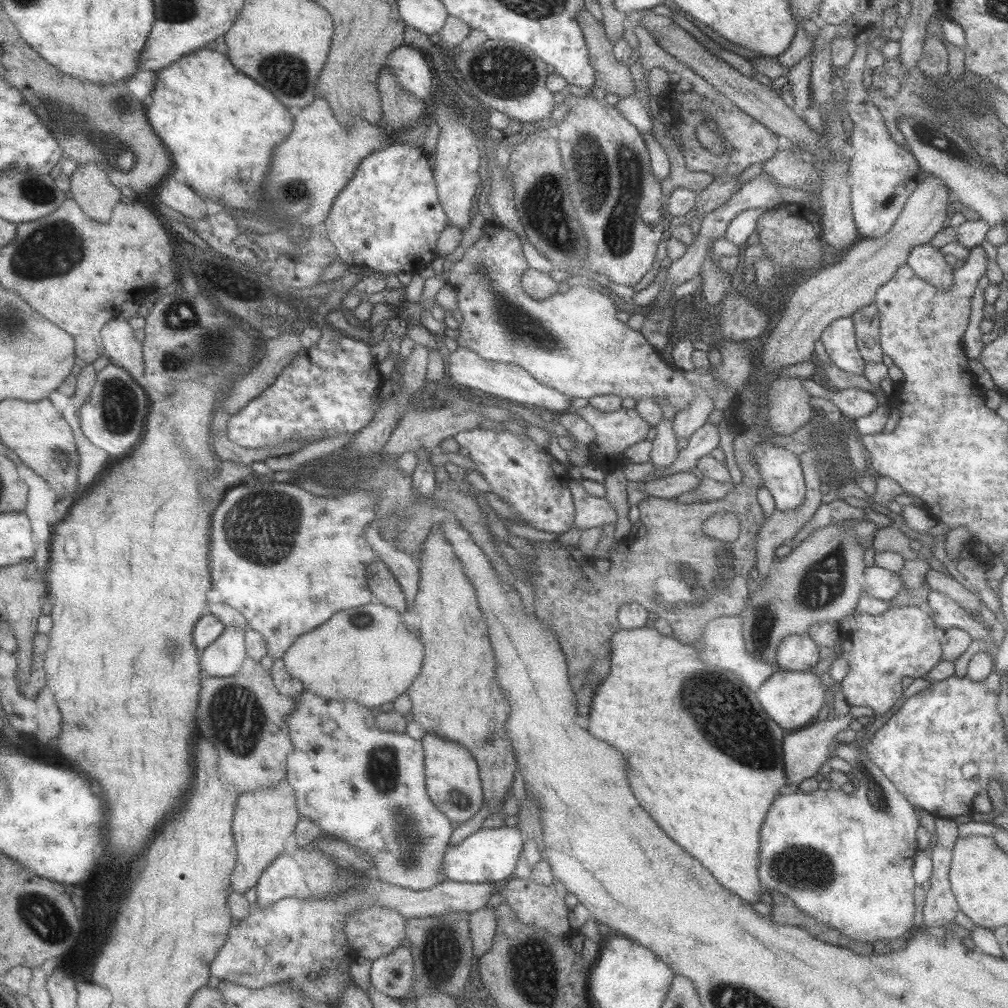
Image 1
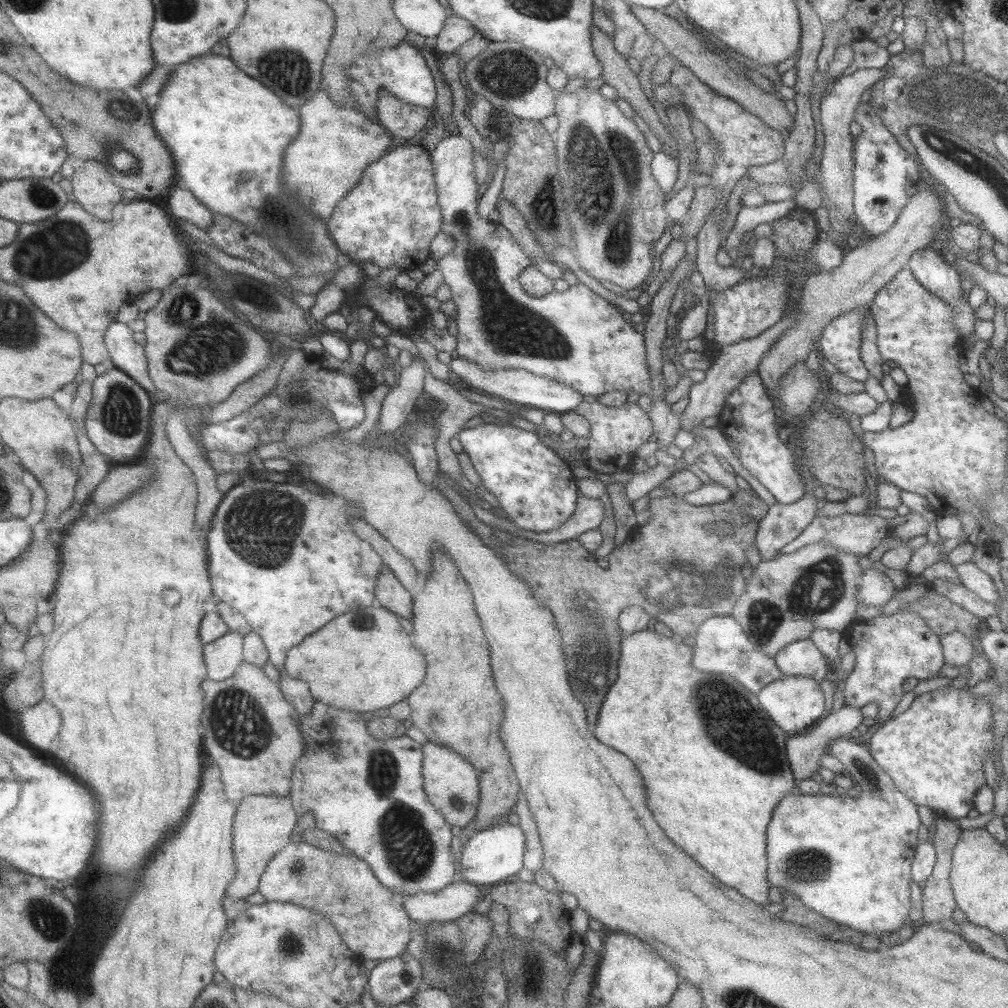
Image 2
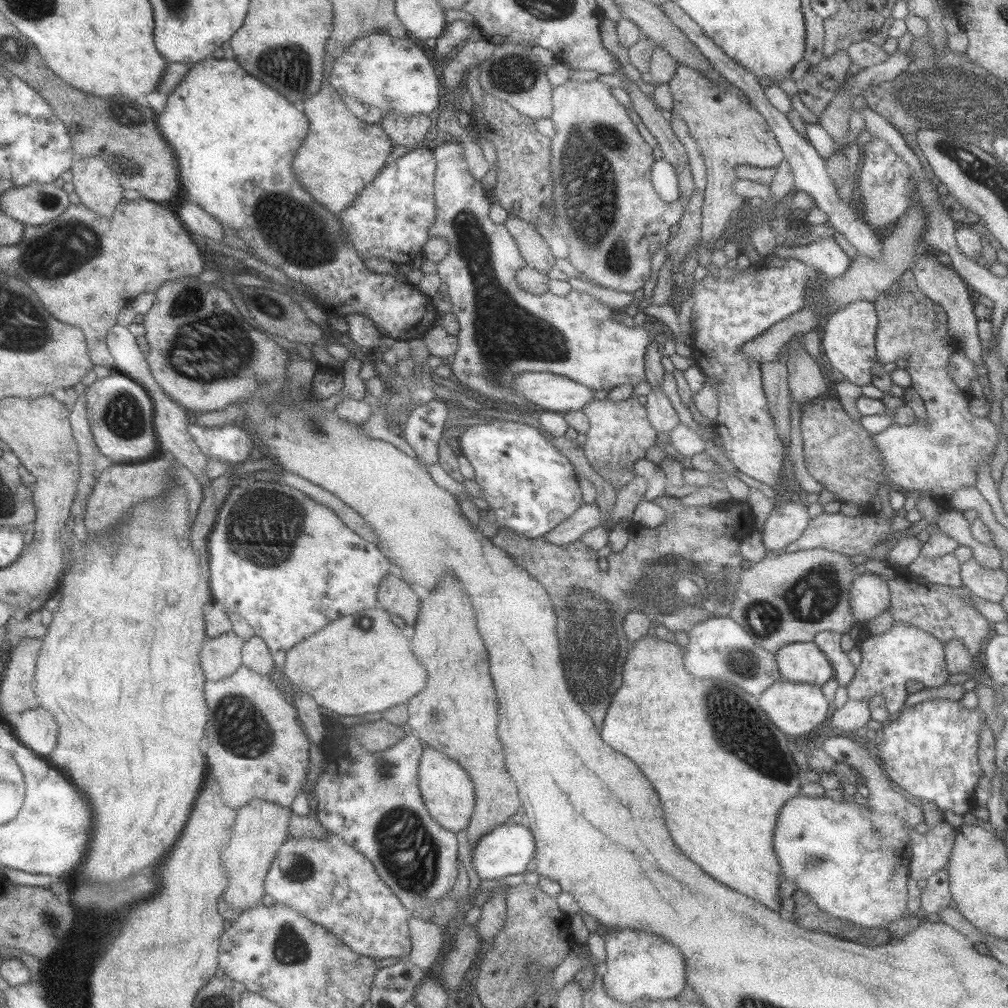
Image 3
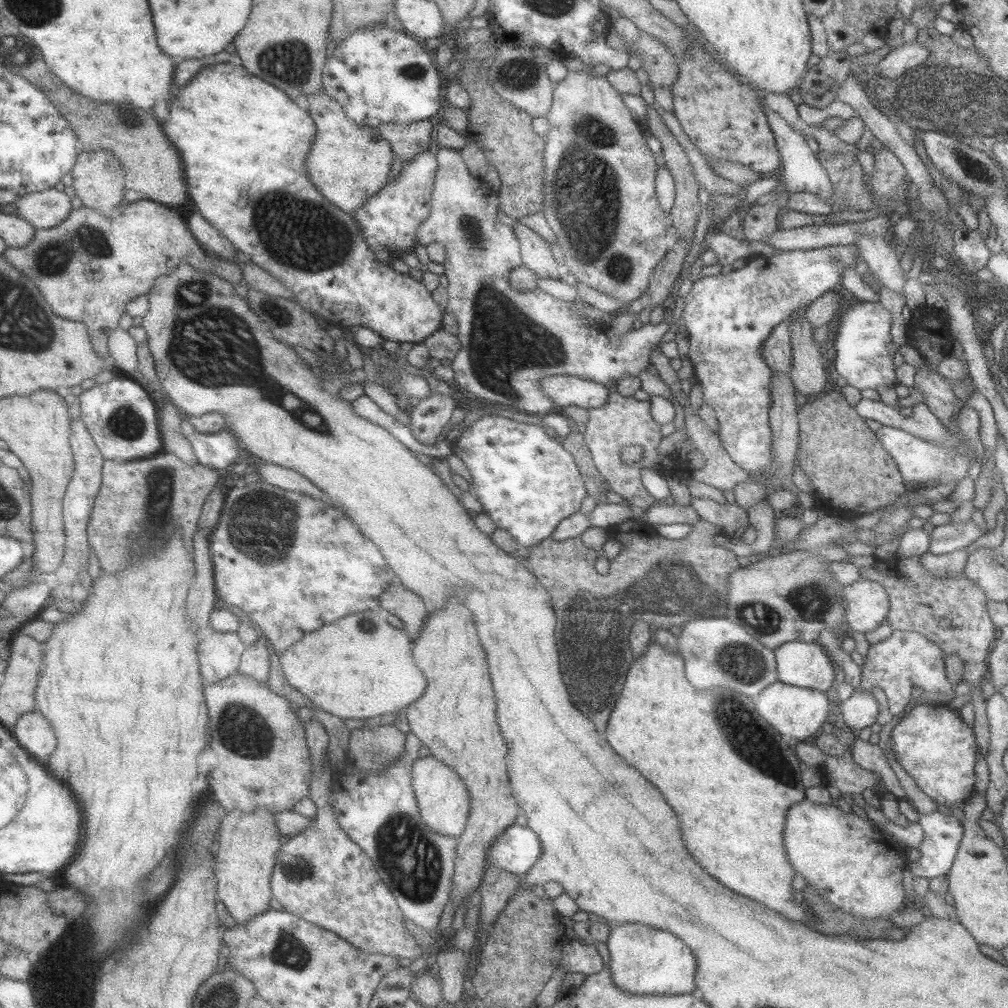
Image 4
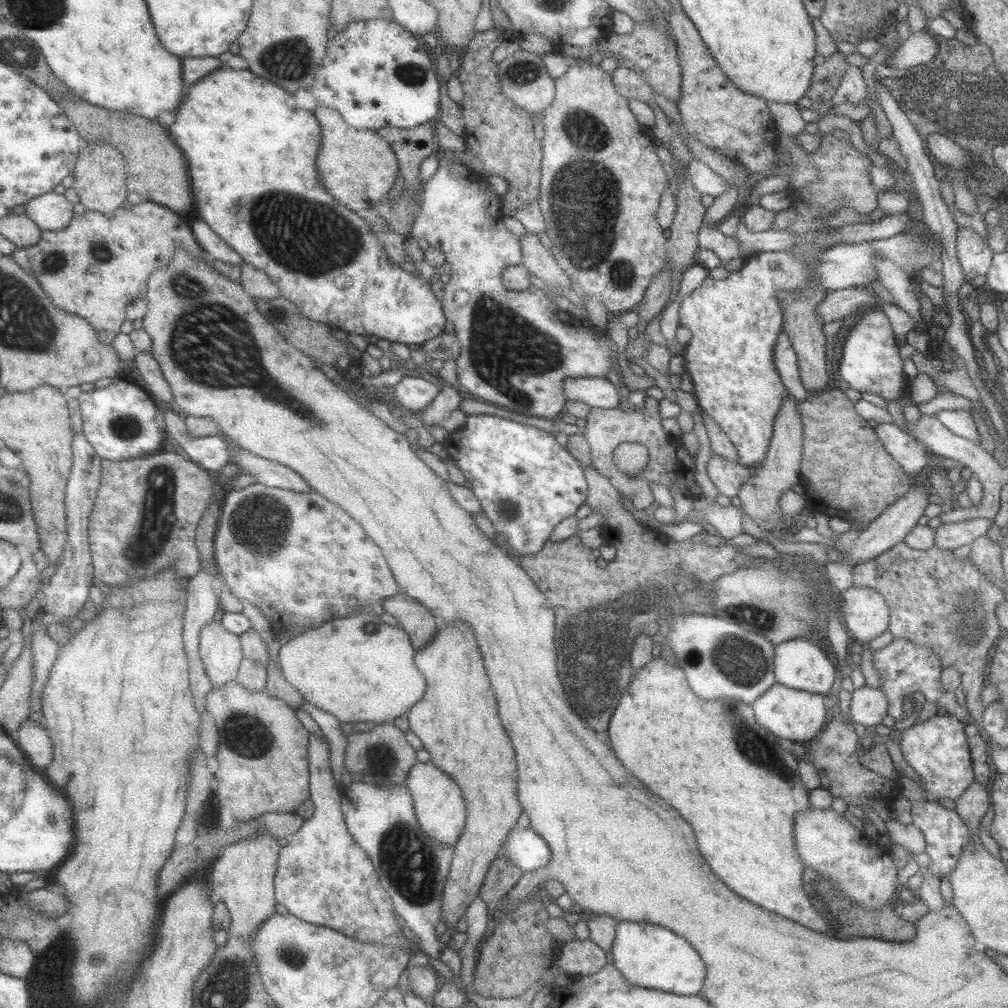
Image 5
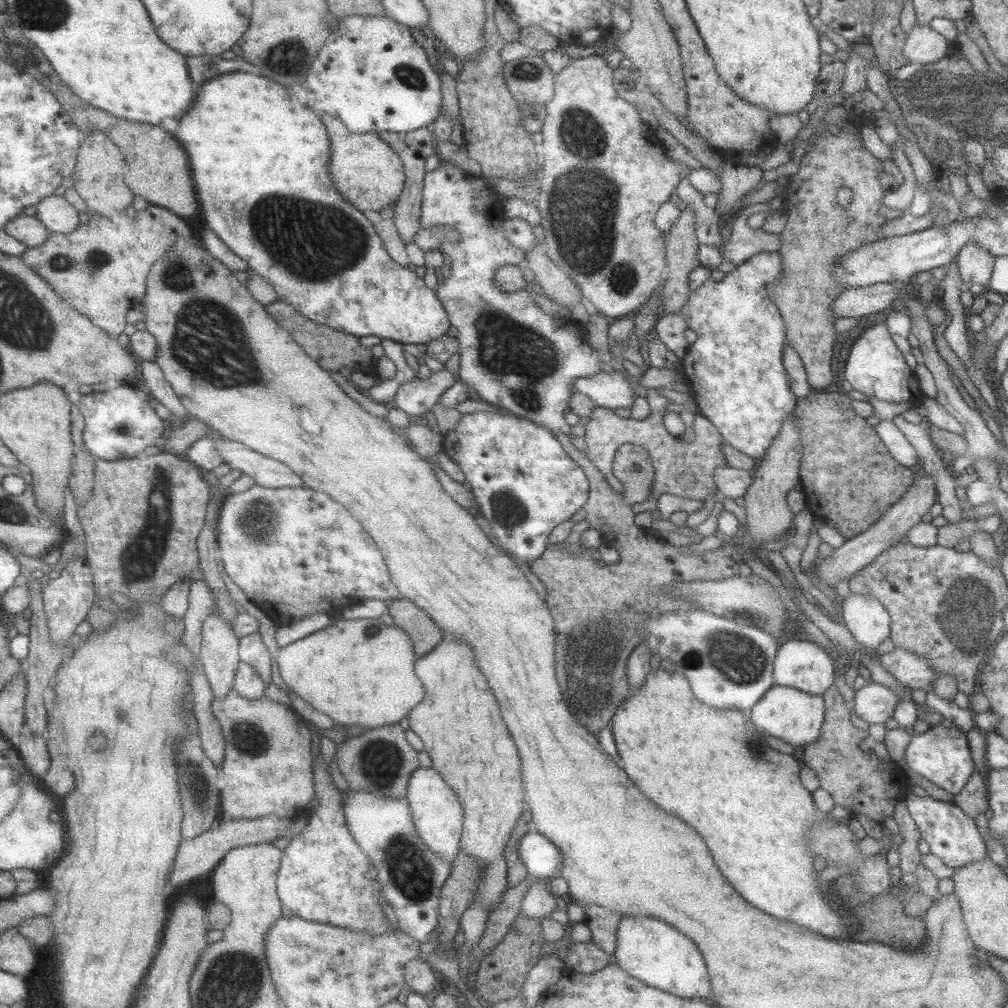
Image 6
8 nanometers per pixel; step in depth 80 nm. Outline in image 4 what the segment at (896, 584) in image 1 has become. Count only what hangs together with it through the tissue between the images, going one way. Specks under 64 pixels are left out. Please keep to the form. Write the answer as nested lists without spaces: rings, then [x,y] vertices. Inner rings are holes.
[[[859,580],[845,586],[842,592],[846,630],[868,635],[888,615],[885,589],[875,580]]]

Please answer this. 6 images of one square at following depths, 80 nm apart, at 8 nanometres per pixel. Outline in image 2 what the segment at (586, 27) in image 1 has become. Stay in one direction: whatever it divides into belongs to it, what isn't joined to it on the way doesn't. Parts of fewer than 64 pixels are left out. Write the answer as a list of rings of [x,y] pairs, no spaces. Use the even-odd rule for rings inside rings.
[[[591,25],[591,47],[595,58],[598,60],[598,63],[601,67],[601,80],[603,81],[603,85],[611,86],[615,88],[617,91],[617,97],[623,99],[631,106],[631,109],[649,125],[651,132],[654,134],[655,138],[659,140],[659,142],[664,142],[669,148],[672,150],[672,155],[675,159],[677,156],[677,143],[671,137],[671,135],[667,132],[667,129],[663,127],[663,125],[659,122],[659,118],[656,116],[654,109],[646,98],[645,94],[643,94],[641,88],[639,88],[639,83],[637,81],[637,77],[633,71],[629,69],[627,66],[626,58],[622,57],[615,49],[612,42],[612,38],[608,37],[605,32],[601,32],[599,28]]]

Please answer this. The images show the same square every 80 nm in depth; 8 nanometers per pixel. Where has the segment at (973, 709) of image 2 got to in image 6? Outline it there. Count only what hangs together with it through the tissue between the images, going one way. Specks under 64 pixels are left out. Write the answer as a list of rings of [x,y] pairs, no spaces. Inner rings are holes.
[[[946,719],[941,720],[935,726],[929,726],[925,732],[912,732],[903,758],[913,772],[952,795],[956,795],[963,788],[974,771],[974,764],[966,741],[966,732],[951,726],[951,722]]]

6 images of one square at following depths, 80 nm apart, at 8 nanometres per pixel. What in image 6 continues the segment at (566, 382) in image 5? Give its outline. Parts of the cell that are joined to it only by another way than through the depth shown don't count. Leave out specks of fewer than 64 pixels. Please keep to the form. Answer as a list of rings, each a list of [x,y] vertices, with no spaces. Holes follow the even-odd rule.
[[[598,372],[590,377],[577,378],[572,382],[572,394],[587,395],[595,407],[605,407],[612,411],[616,408],[630,408],[632,397],[643,394],[643,390],[636,382],[636,377],[631,376],[633,382],[627,381],[624,373]]]

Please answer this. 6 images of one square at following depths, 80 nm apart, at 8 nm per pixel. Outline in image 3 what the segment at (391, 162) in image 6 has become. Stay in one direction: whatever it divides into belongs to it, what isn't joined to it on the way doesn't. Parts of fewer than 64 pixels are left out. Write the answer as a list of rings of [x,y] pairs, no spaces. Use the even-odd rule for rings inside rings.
[[[327,78],[319,92],[305,100],[303,112],[308,127],[305,138],[297,147],[297,154],[293,156],[291,170],[298,184],[314,202],[318,202],[331,214],[336,214],[371,182],[376,172],[386,163],[393,144],[380,124],[362,121],[351,114],[349,107],[327,84]]]

